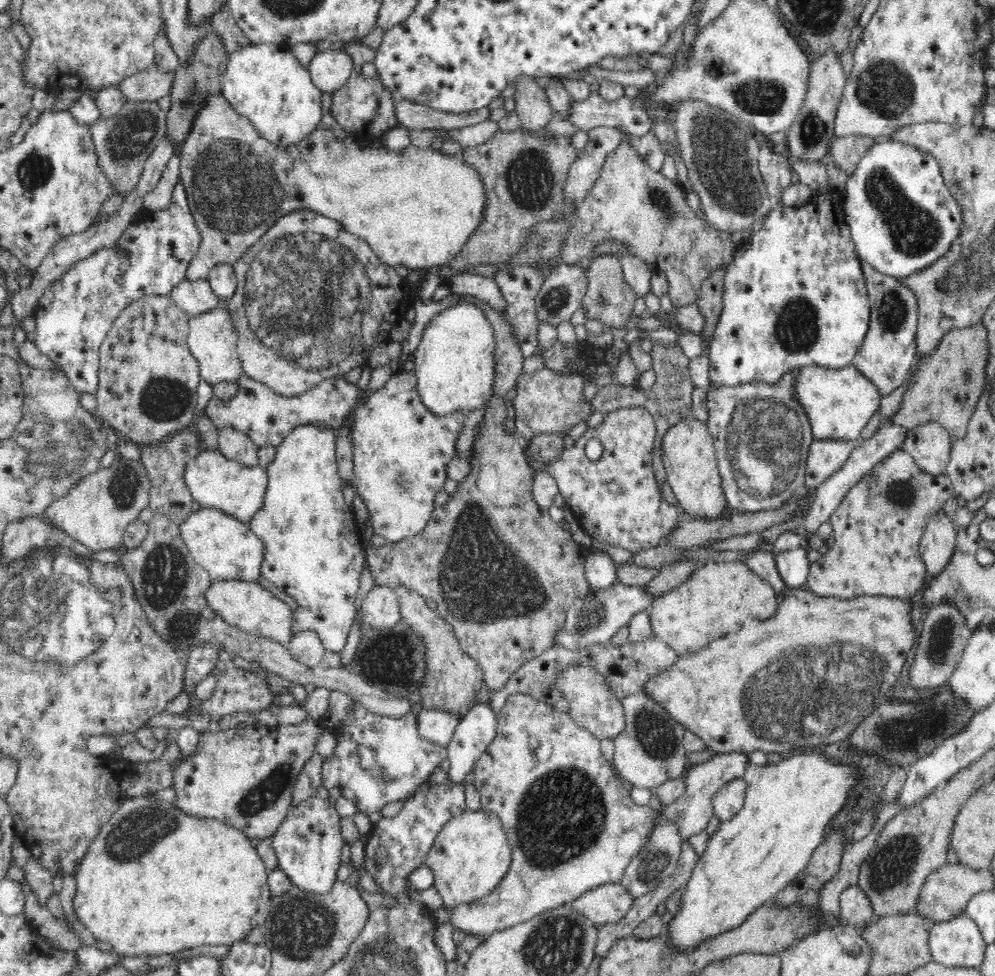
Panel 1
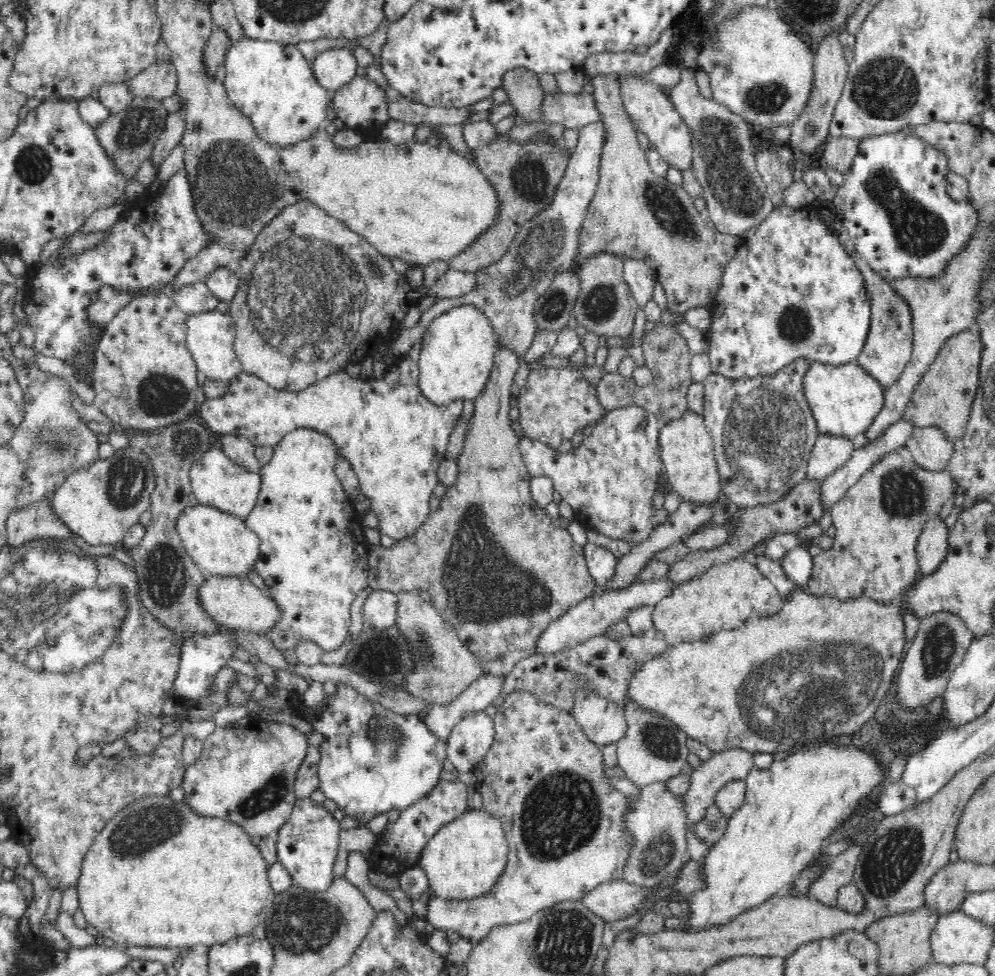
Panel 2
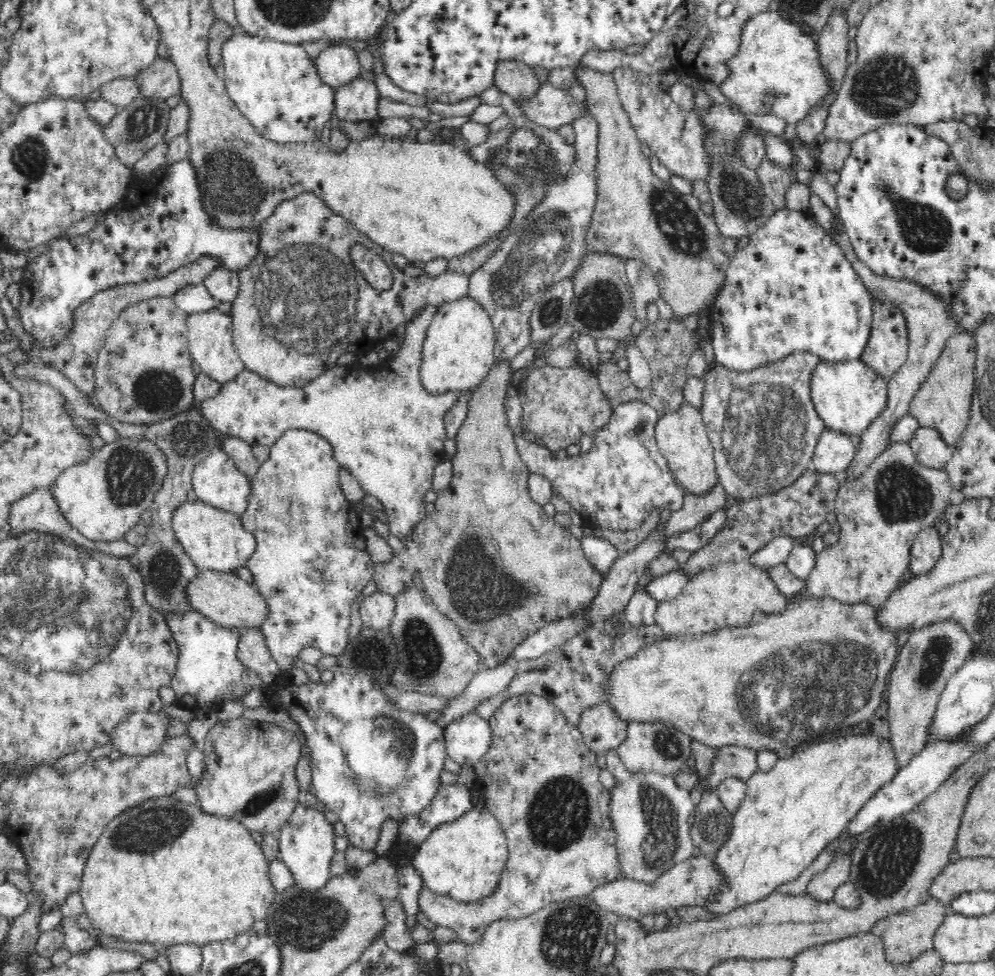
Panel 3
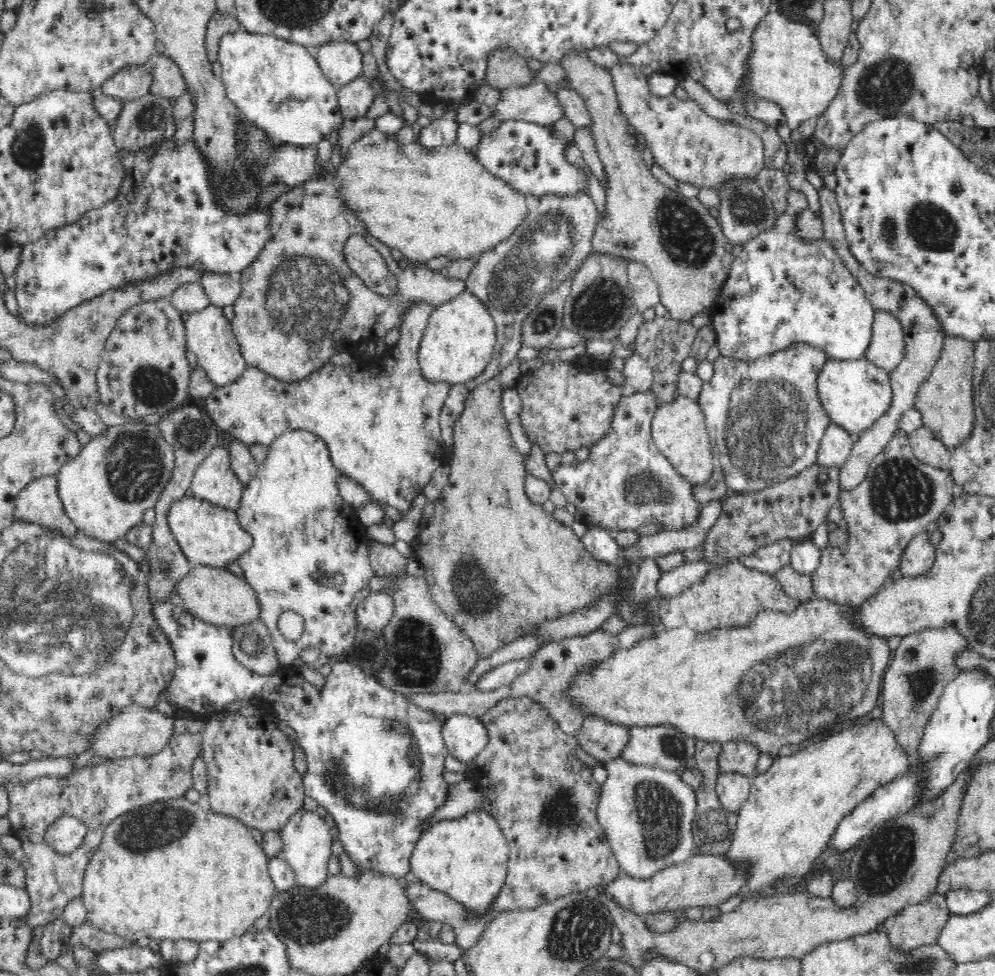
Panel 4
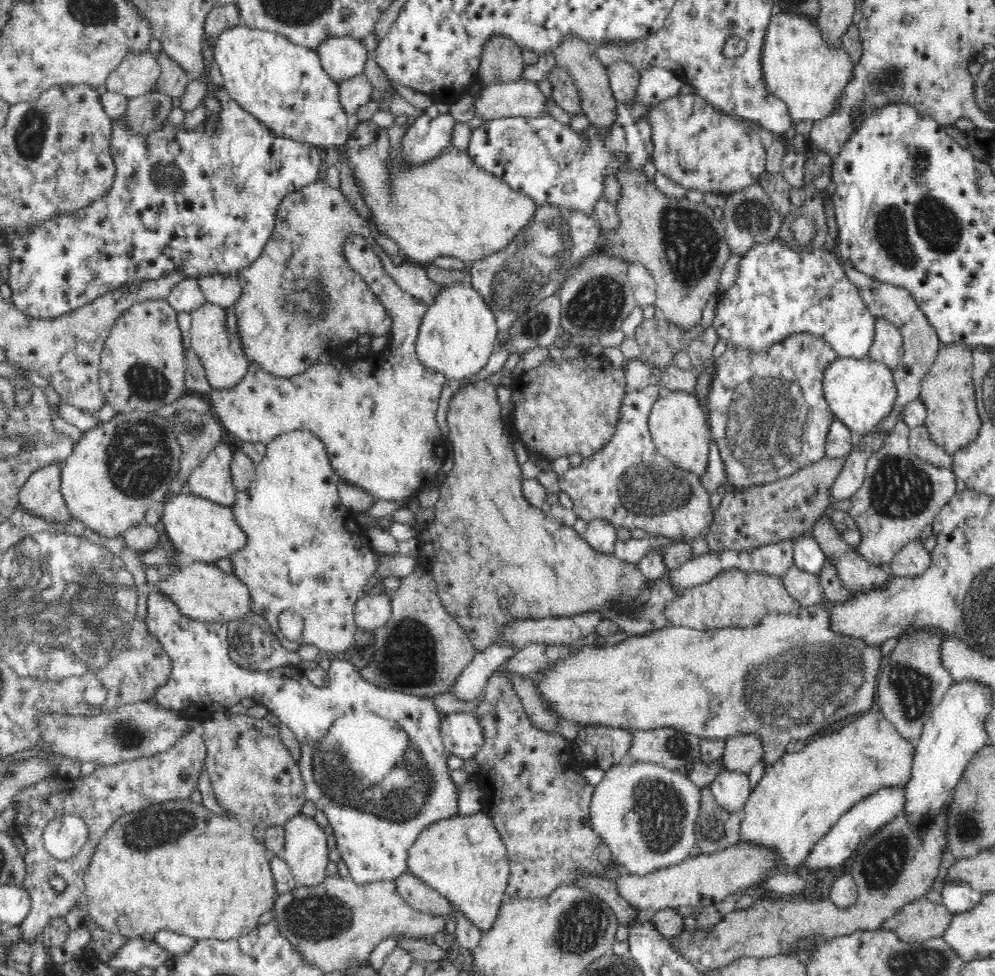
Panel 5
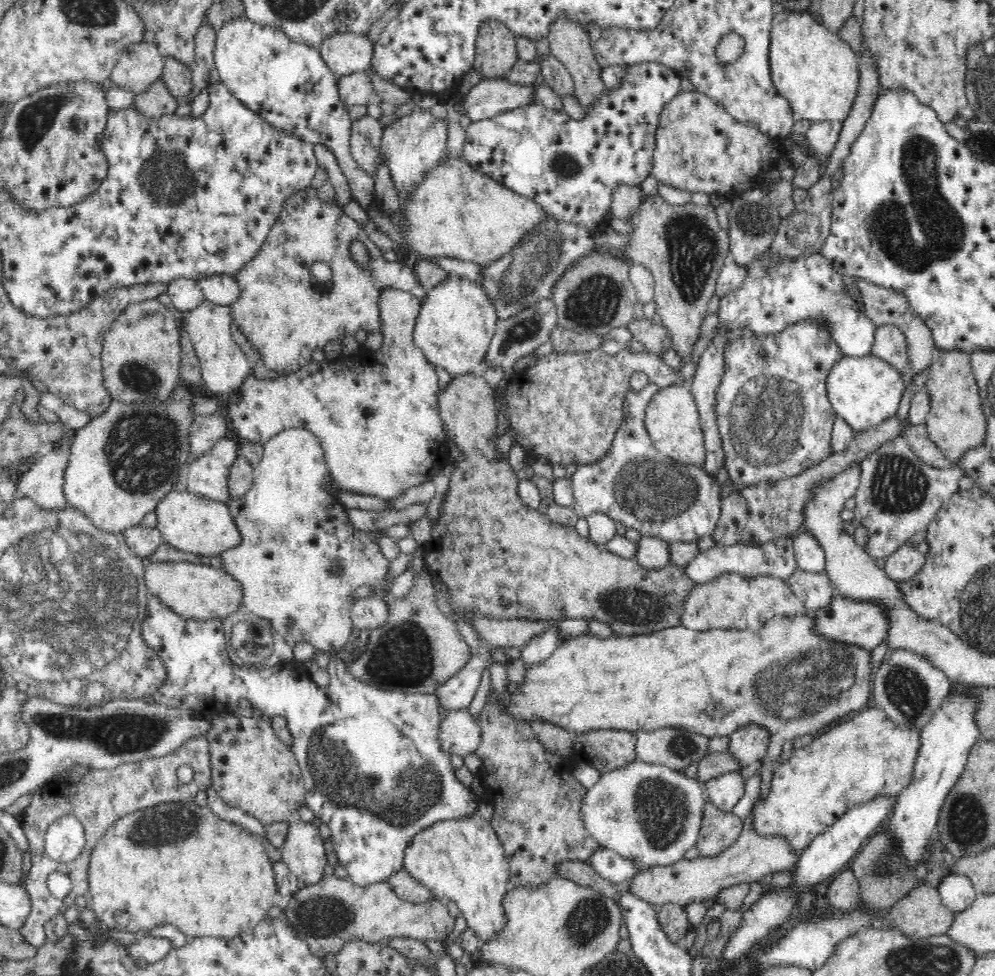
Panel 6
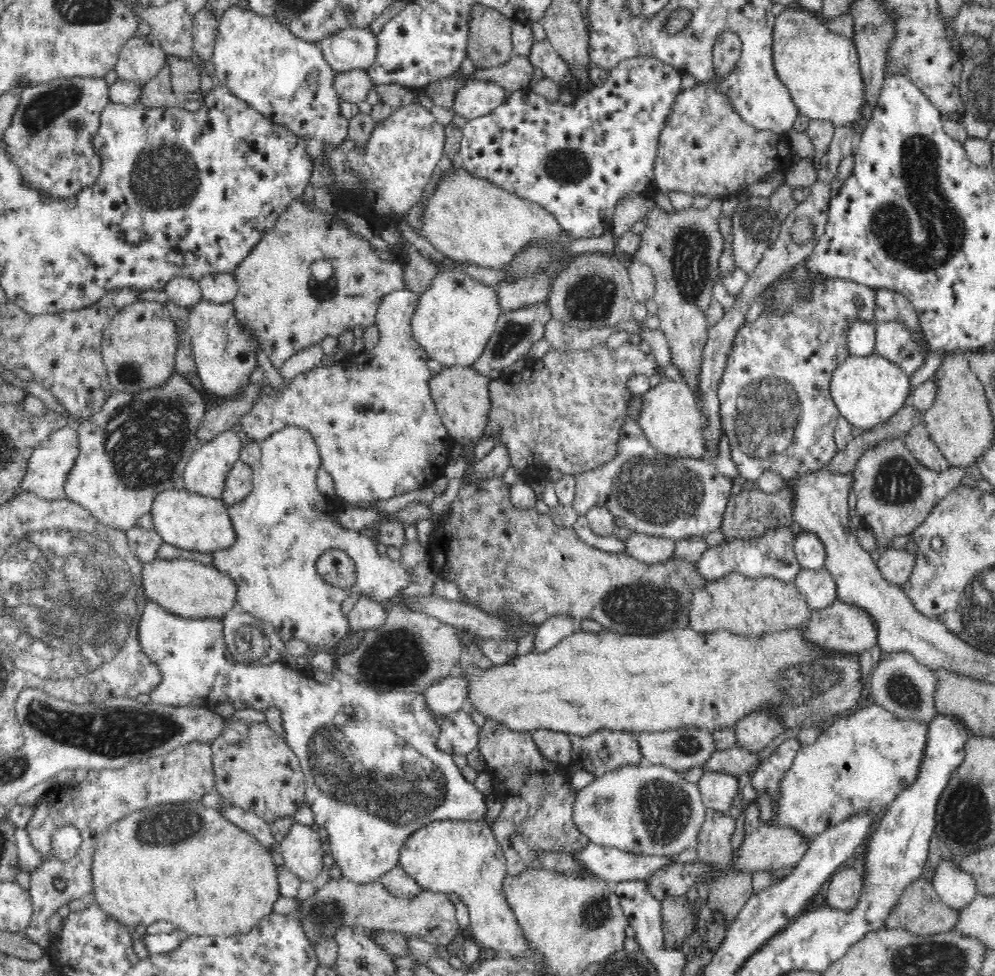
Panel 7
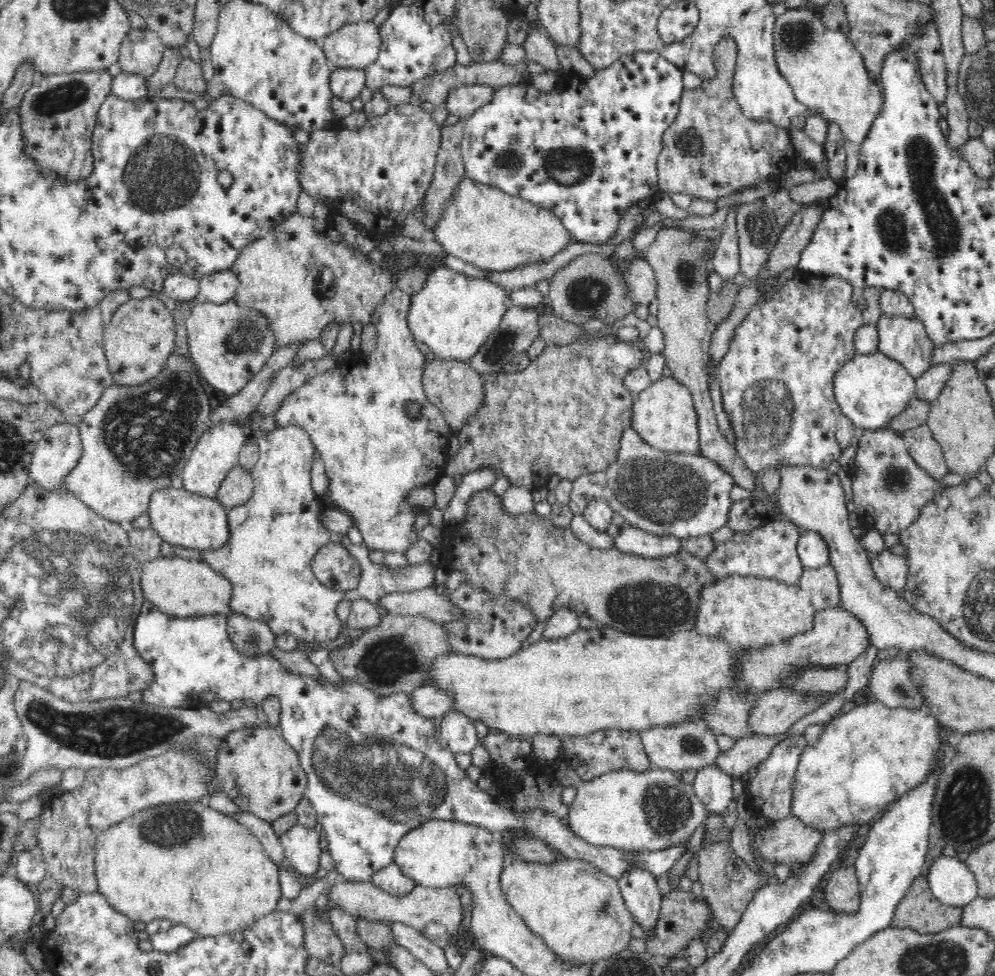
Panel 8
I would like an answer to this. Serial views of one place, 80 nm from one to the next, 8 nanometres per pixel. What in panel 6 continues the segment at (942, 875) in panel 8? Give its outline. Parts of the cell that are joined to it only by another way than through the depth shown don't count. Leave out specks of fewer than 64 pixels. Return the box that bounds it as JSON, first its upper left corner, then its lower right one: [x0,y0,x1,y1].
[938,873,979,913]

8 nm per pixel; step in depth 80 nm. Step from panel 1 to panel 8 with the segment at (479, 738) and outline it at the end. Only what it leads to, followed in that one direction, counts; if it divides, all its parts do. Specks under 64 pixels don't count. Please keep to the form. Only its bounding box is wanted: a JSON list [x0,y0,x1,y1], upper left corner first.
[439,712,479,754]

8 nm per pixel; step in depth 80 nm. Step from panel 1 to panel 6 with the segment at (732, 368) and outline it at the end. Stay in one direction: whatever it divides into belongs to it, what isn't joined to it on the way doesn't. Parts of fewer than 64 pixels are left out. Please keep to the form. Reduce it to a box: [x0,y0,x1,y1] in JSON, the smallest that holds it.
[718,248,877,358]

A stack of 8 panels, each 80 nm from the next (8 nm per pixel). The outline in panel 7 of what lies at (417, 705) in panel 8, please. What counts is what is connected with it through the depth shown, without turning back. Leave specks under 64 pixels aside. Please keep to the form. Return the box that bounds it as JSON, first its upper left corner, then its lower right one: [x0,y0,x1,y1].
[424,676,469,717]

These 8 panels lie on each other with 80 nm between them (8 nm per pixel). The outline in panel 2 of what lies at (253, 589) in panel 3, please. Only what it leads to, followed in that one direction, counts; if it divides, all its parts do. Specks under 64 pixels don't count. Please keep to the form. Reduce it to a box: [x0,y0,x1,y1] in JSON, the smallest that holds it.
[197,574,280,635]

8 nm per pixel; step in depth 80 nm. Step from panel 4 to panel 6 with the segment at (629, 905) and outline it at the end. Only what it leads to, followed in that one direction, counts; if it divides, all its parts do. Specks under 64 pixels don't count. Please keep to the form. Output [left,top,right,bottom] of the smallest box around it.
[622,818,798,908]

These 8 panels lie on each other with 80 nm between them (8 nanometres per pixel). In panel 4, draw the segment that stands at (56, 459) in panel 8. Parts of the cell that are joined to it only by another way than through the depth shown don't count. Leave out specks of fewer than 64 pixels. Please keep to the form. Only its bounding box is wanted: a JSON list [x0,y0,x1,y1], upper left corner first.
[13,475,78,536]

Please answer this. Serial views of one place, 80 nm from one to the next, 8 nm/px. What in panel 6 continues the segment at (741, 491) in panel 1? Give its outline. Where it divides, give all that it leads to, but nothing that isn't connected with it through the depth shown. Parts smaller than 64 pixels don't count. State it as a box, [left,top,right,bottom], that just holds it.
[714,322,844,487]

